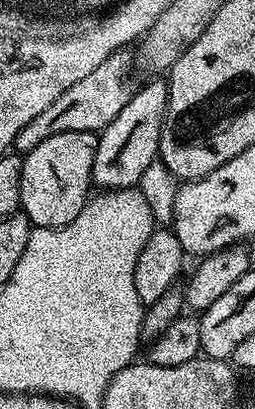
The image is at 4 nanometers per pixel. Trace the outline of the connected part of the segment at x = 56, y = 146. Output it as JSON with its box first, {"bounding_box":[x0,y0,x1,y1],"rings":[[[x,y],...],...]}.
{"bounding_box":[20,133,98,229],"rings":[[[48,133],[45,138],[45,141],[38,142],[28,154],[23,154],[20,163],[20,209],[28,216],[28,220],[32,222],[35,228],[61,229],[62,226],[70,224],[74,219],[78,219],[78,215],[84,210],[84,206],[89,200],[90,192],[88,193],[88,189],[93,188],[92,168],[94,167],[94,155],[96,154],[98,137],[95,133]]]}

